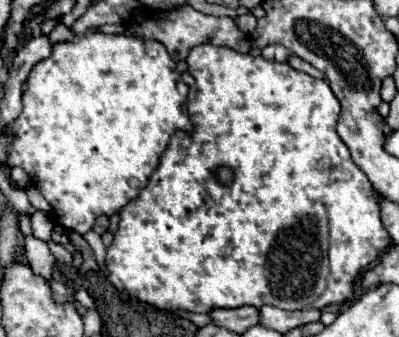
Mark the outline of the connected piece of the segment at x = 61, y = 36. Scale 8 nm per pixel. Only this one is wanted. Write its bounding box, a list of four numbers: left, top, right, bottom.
[49,24,75,44]

